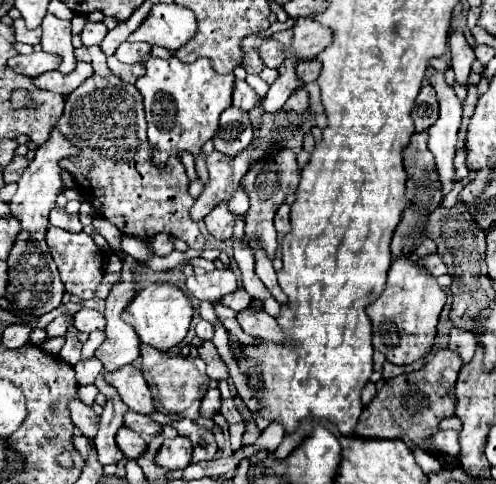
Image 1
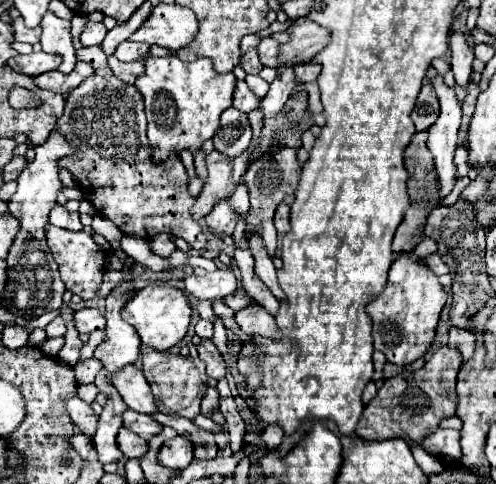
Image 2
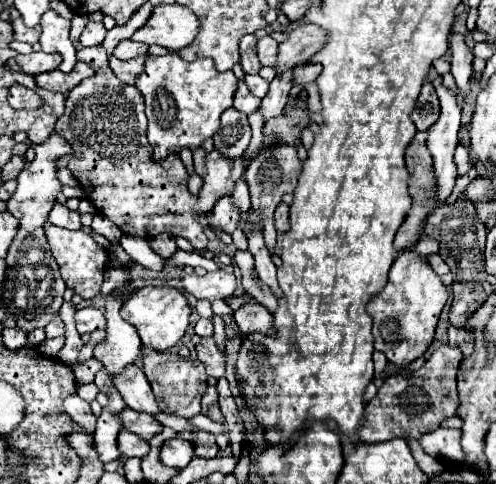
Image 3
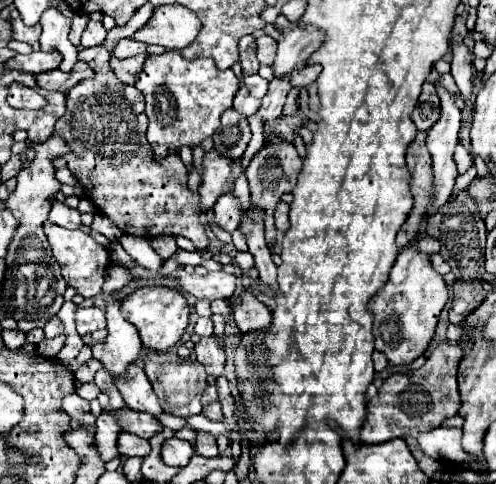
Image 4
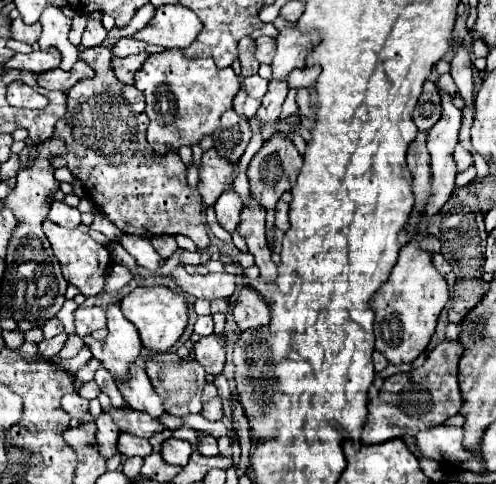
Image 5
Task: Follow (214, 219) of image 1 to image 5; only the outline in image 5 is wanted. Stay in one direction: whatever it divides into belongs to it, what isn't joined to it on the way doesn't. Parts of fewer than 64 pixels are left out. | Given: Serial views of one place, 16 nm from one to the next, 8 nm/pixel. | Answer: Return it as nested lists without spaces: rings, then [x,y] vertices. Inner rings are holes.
[[[228,188],[214,204],[216,210],[216,218],[218,222],[224,226],[224,230],[234,232],[236,230],[236,220],[242,212],[242,200],[240,196],[234,192],[234,188]]]

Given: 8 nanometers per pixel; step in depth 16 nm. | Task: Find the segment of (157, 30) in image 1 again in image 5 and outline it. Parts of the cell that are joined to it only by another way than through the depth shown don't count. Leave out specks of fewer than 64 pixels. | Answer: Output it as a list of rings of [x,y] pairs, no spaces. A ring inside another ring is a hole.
[[[166,4],[156,10],[150,24],[134,38],[162,48],[188,48],[202,30],[200,18],[182,4]]]

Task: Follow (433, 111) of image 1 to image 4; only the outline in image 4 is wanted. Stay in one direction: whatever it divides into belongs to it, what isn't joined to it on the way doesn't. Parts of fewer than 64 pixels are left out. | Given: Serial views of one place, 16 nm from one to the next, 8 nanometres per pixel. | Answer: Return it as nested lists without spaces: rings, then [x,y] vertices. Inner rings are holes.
[[[426,82],[418,98],[418,104],[414,108],[412,120],[418,126],[418,130],[428,130],[436,124],[438,118],[440,118],[440,98],[436,86],[432,82]]]

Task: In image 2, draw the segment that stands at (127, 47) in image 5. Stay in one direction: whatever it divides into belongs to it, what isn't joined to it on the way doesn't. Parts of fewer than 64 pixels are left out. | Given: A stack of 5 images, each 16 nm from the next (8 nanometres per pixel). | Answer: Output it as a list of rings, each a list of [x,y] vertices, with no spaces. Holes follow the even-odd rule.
[[[124,40],[118,44],[114,56],[122,62],[130,62],[130,60],[136,60],[140,56],[148,56],[148,44],[144,42],[130,42],[130,40]]]

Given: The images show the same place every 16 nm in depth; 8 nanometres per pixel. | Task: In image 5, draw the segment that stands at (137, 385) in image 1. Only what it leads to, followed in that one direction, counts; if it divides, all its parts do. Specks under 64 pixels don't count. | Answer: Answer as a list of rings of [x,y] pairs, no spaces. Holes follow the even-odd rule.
[[[132,364],[130,366],[130,380],[126,384],[118,382],[118,388],[130,408],[146,412],[152,418],[160,418],[162,414],[166,414],[162,400],[156,394],[156,390],[154,390],[154,386],[142,366]]]

